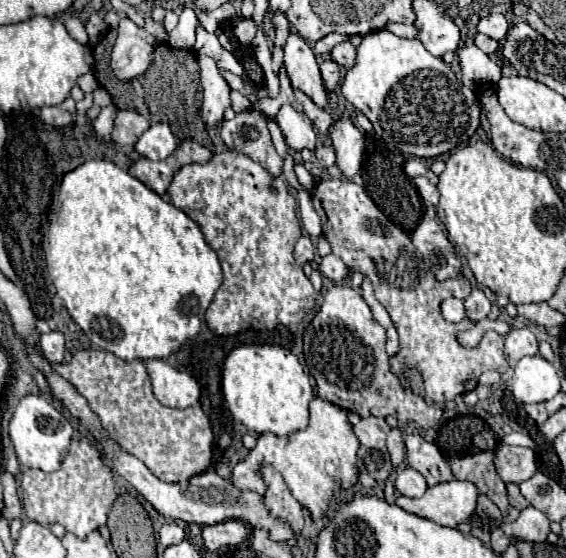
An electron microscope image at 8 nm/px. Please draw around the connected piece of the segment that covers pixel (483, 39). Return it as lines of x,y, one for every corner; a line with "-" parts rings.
476,35
474,37
474,45
478,45
484,53
488,53
488,55
492,55
492,53
496,53
498,51
498,47
500,47
500,41
496,41
496,39
488,39
488,35

